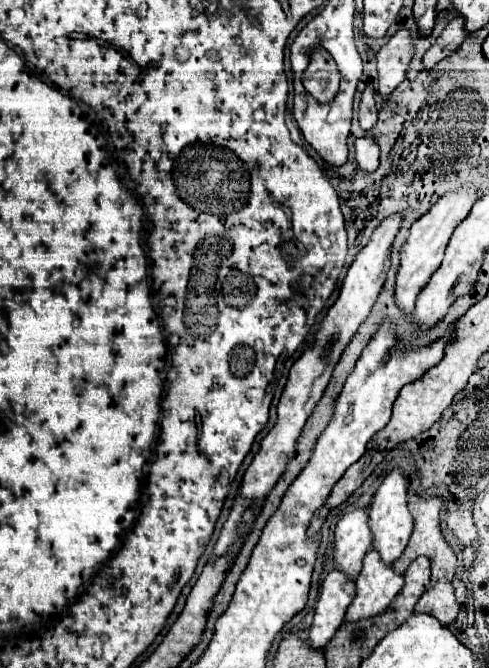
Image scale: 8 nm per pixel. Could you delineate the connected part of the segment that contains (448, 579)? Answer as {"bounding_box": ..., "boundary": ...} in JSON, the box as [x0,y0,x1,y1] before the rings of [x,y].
{"bounding_box":[392,493,460,625],"boundary":[[[408,493],[408,507],[410,507],[410,513],[414,515],[414,533],[412,533],[410,543],[404,549],[404,553],[392,563],[392,569],[396,573],[404,573],[408,569],[408,563],[412,563],[416,557],[420,557],[420,555],[430,557],[432,583],[430,583],[430,589],[424,591],[424,595],[418,599],[418,605],[416,605],[418,609],[416,611],[418,613],[430,613],[442,625],[448,625],[460,613],[460,603],[458,603],[454,587],[452,587],[452,579],[454,579],[456,565],[458,565],[458,553],[450,547],[450,543],[444,539],[444,535],[440,531],[442,497],[422,497],[422,495],[416,495],[416,493]]]}

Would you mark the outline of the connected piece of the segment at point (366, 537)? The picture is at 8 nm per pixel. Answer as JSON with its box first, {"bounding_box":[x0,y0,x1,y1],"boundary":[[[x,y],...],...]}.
{"bounding_box":[334,507,372,579],"boundary":[[[368,507],[346,513],[334,531],[334,559],[336,569],[356,579],[362,571],[366,551],[372,549],[372,531],[368,523]]]}

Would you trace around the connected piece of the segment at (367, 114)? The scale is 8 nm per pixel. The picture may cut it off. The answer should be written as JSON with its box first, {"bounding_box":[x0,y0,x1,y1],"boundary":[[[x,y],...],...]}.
{"bounding_box":[358,85,376,131],"boundary":[[[366,85],[364,93],[362,93],[362,101],[360,101],[360,109],[358,109],[358,119],[360,119],[360,127],[364,131],[370,131],[376,125],[376,107],[374,107],[374,87]]]}

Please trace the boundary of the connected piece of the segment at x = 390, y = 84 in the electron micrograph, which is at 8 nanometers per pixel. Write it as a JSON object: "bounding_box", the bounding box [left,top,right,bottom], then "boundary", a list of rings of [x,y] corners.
{"bounding_box":[378,29,414,97],"boundary":[[[406,29],[396,31],[378,51],[378,93],[382,97],[390,95],[404,81],[412,51],[414,45],[410,43],[410,33]]]}

